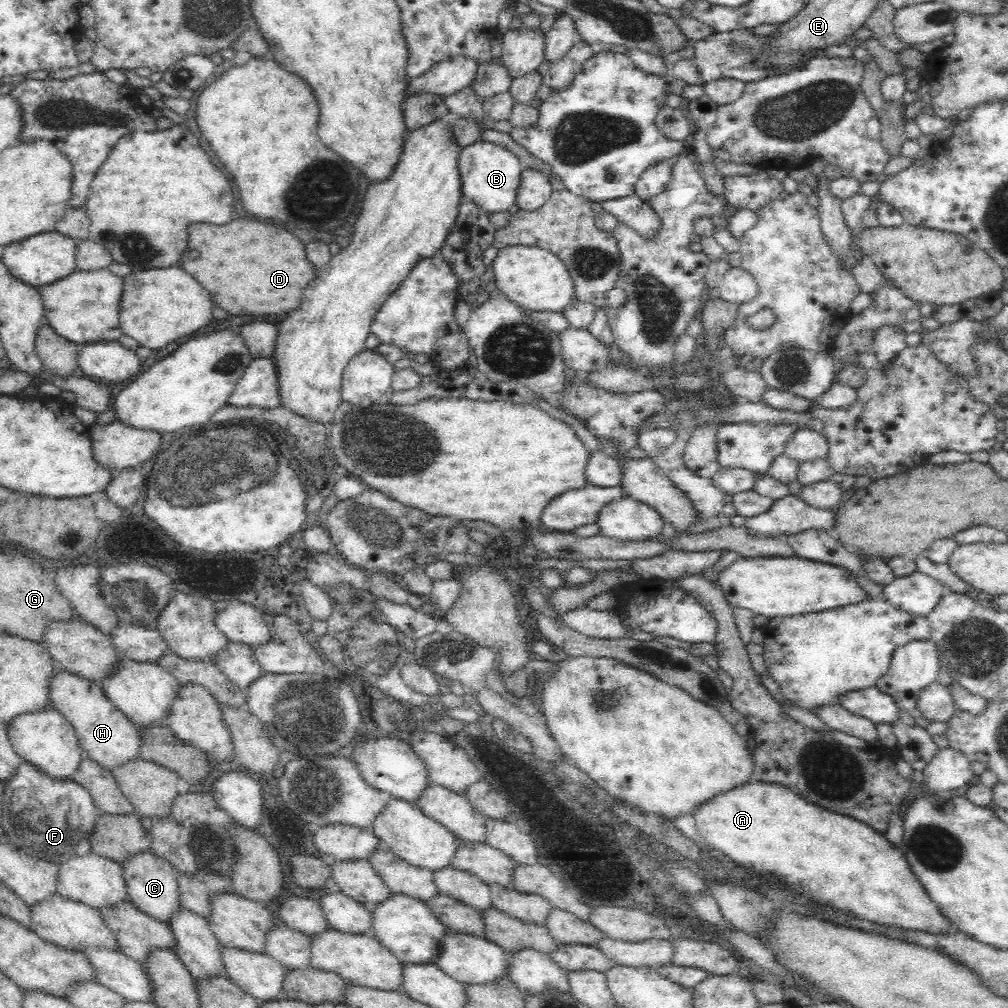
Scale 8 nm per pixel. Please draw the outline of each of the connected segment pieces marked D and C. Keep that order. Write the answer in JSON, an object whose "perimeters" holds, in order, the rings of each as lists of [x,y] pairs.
{"perimeters":[[[[236,218],[226,226],[190,224],[188,248],[180,262],[210,292],[212,302],[232,314],[288,312],[300,304],[300,292],[316,278],[316,270],[306,260],[304,246],[296,236],[248,218]]],[[[150,850],[131,856],[123,862],[122,868],[129,900],[140,909],[140,912],[169,926],[172,915],[182,910],[177,872],[173,866]]]]}

